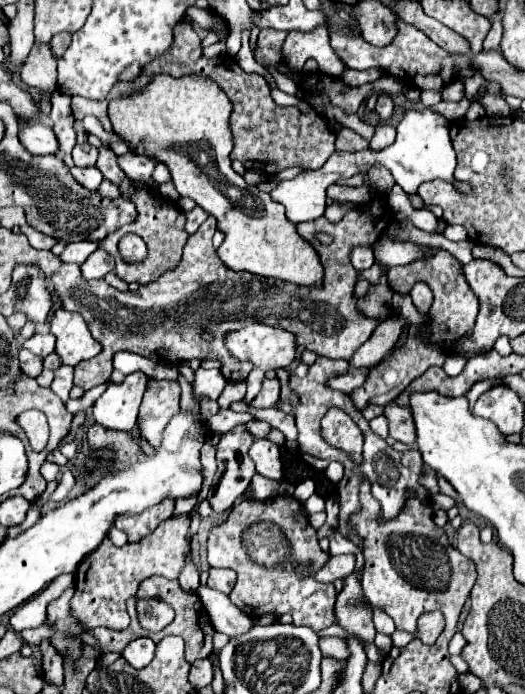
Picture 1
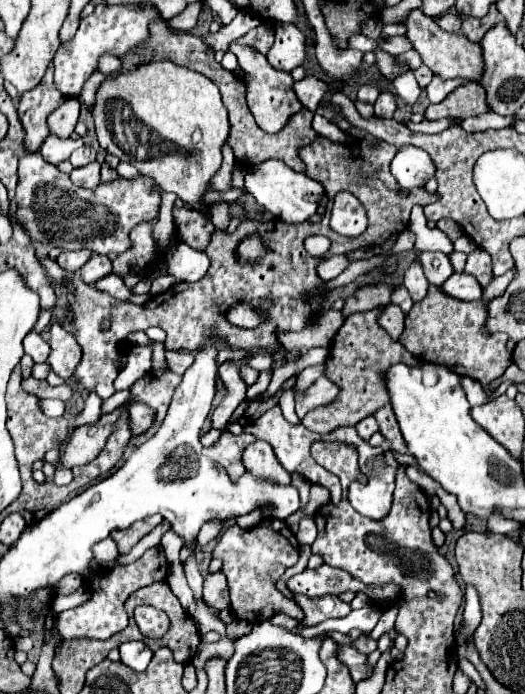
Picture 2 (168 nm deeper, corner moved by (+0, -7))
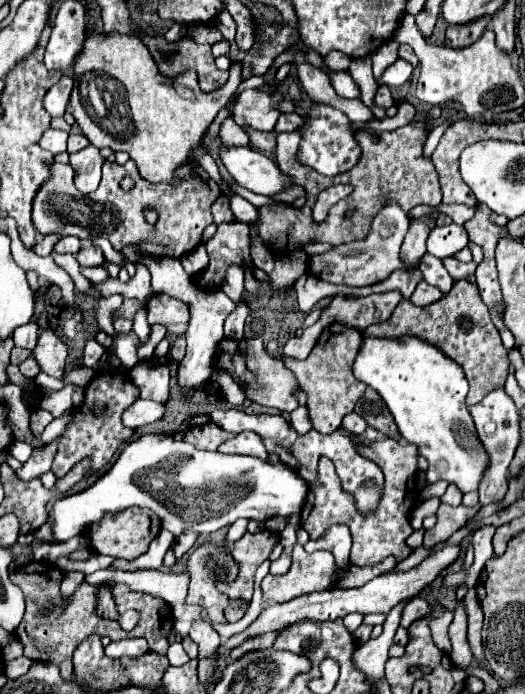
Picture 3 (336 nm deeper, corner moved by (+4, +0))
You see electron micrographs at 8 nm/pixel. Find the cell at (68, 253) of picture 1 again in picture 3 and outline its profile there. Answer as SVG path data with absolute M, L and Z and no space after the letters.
M62 236L56 244L54 244L54 252L60 252L60 254L76 254L78 250L82 248L82 242L80 238L74 238L74 236Z

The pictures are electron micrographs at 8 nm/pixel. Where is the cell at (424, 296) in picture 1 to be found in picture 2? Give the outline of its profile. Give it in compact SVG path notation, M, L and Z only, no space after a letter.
M412 263L410 269L406 271L404 275L404 287L410 291L410 297L414 303L420 303L424 297L426 297L426 291L428 291L428 279L426 275L422 273L422 267L420 263Z

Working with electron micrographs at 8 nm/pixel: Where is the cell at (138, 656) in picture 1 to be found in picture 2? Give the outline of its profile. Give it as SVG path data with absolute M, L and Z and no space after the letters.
M128 641L120 645L120 659L134 671L146 671L152 659L152 651L142 641Z

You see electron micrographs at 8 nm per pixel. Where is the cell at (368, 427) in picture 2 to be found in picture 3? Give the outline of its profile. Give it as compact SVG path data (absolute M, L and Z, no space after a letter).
M356 412L352 414L346 414L344 420L342 420L342 428L356 434L356 436L362 436L362 432L366 430L366 422L362 420L362 416L358 416Z

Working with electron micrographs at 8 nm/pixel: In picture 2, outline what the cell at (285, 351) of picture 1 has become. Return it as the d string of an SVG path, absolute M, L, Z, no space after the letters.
M208 521L208 523L204 523L200 533L198 533L198 545L206 545L212 539L216 539L216 535L222 531L222 525L224 525L224 521Z

